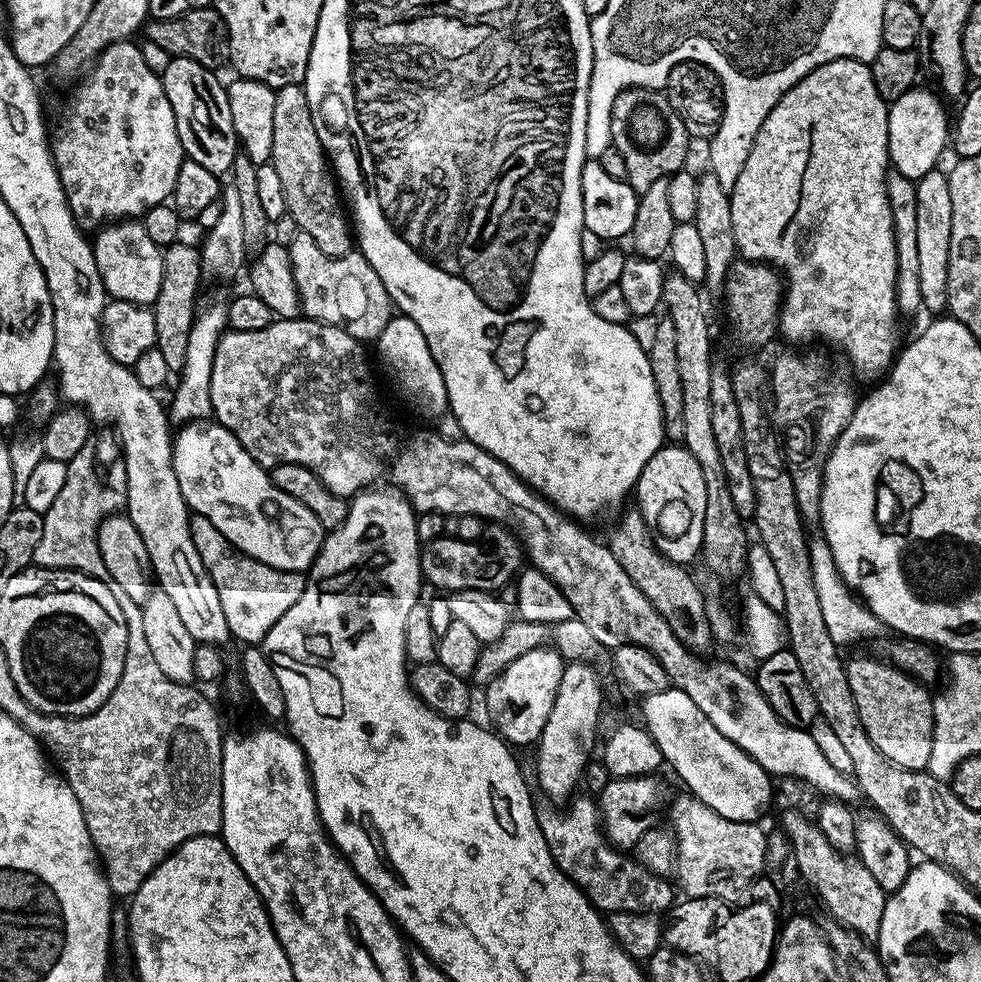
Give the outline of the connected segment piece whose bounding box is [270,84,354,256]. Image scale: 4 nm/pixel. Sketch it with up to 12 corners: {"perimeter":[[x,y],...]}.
{"perimeter":[[299,84],[276,89],[286,210],[327,256],[353,251],[341,189]]}

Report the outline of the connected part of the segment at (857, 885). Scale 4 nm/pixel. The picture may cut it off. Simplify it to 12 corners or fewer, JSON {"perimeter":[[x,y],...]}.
{"perimeter":[[783,809],[805,885],[833,921],[869,942],[888,894],[820,826]]}

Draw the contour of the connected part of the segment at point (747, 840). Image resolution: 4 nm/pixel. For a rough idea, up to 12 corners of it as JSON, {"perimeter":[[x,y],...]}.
{"perimeter":[[671,801],[675,883],[729,898],[763,873],[759,823]]}

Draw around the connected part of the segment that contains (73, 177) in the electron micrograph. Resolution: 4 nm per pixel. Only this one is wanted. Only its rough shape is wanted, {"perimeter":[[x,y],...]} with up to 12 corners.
{"perimeter":[[119,40],[50,151],[84,230],[143,217],[186,157],[164,81]]}

